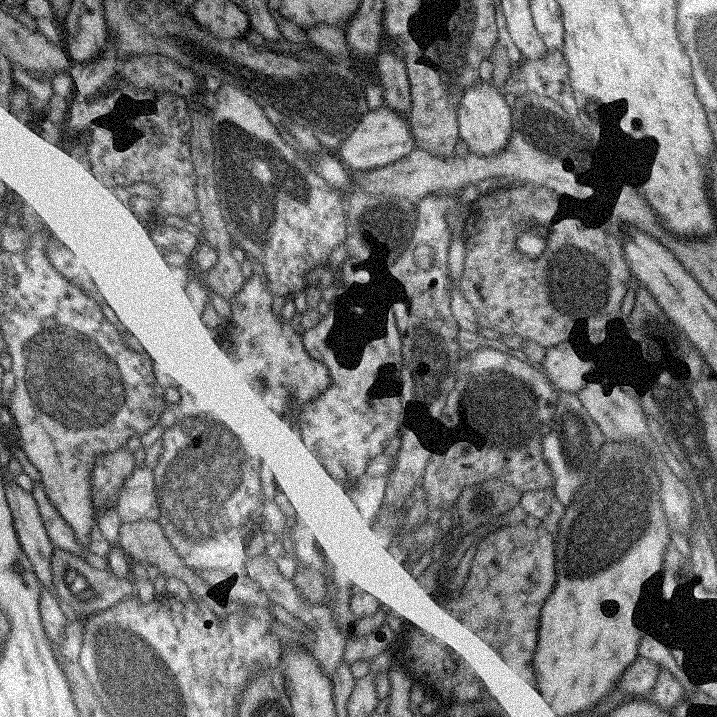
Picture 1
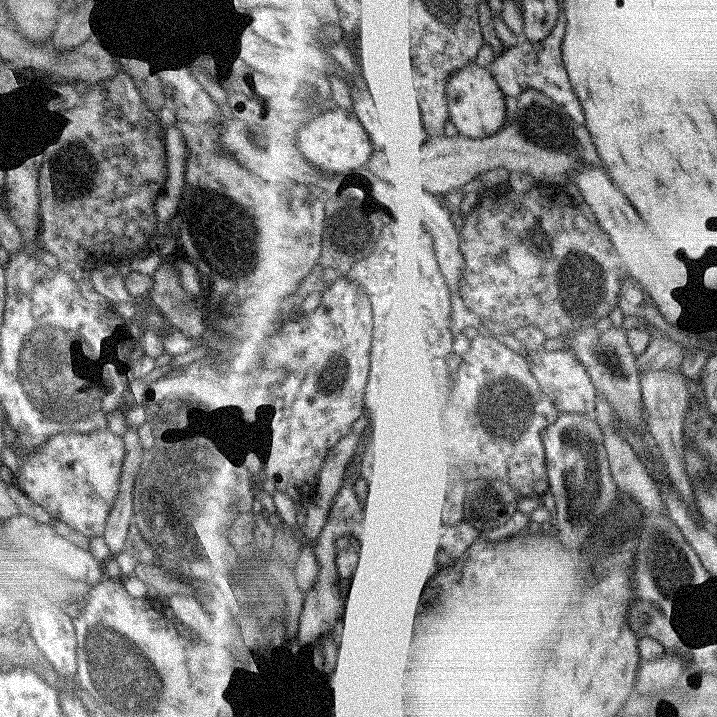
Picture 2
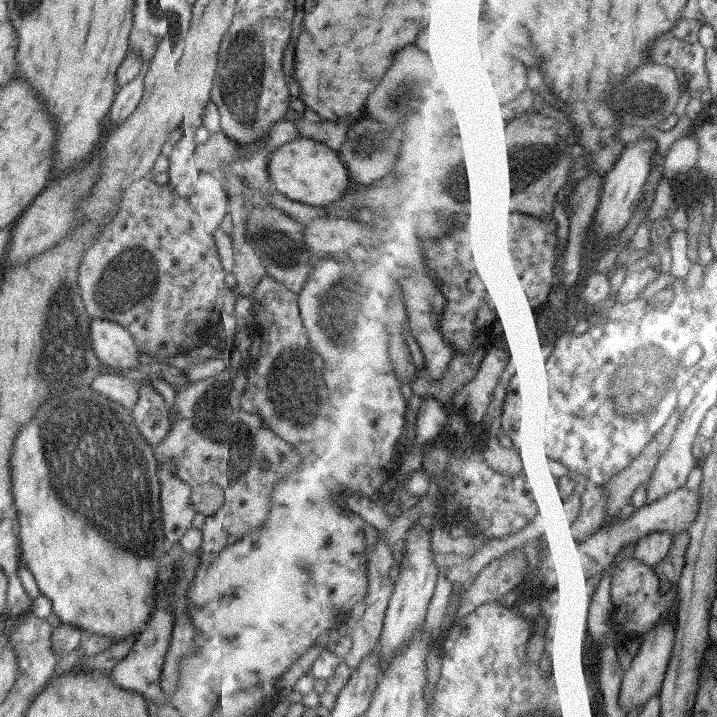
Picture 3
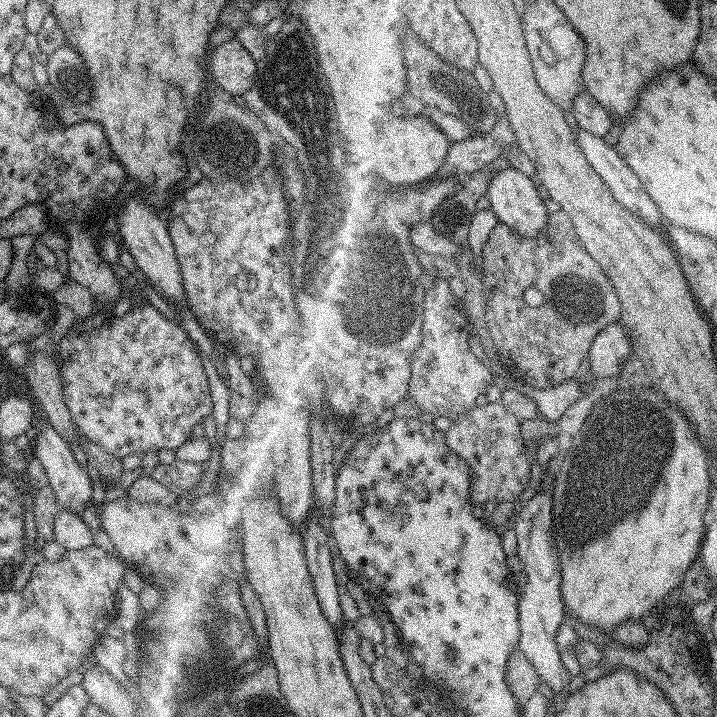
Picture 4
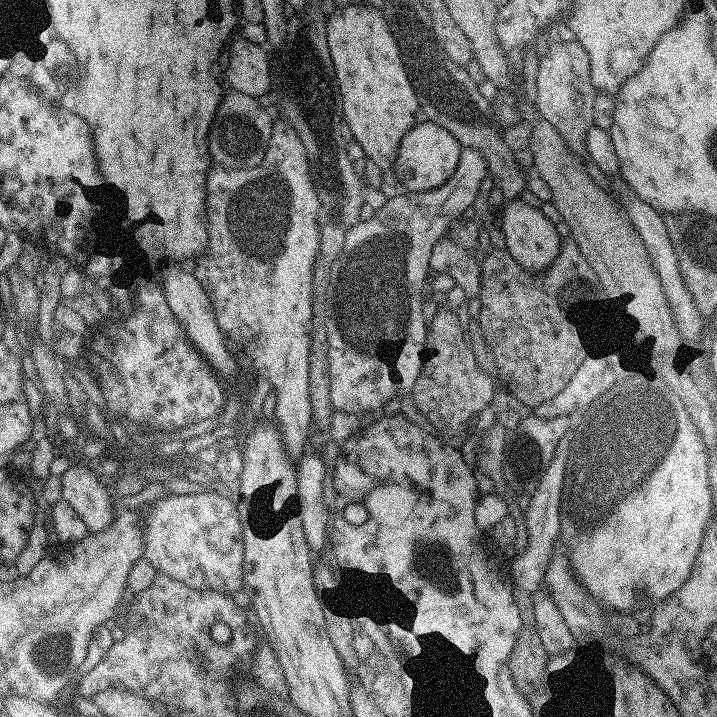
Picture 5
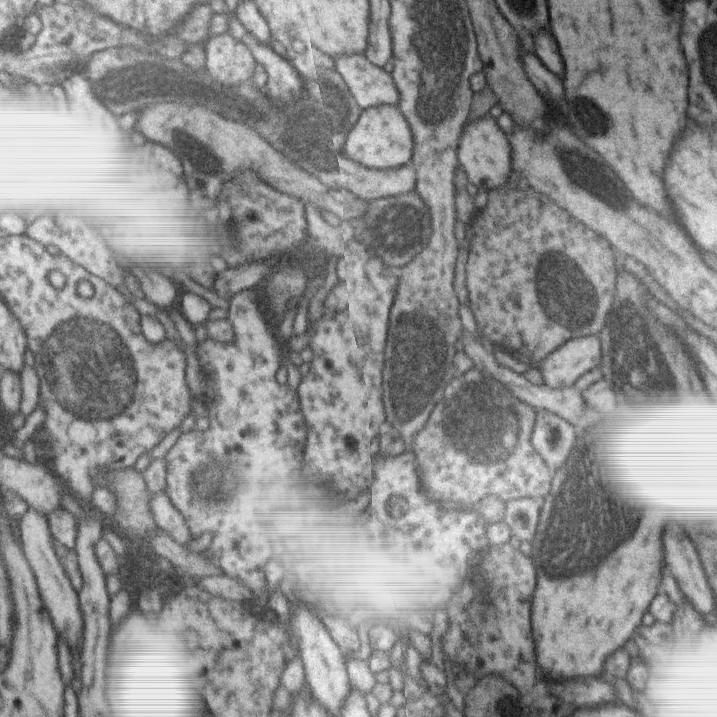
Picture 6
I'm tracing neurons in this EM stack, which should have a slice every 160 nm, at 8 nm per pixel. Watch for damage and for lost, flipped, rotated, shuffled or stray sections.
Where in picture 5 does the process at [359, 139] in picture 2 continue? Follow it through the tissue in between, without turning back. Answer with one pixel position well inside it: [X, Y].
[428, 156]

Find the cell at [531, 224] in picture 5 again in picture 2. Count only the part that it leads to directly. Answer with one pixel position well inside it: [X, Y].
[476, 106]

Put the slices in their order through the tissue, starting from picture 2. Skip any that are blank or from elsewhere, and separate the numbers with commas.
2, 1, 6, 3, 4, 5

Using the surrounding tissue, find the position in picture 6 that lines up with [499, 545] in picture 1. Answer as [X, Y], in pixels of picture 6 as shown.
[483, 555]

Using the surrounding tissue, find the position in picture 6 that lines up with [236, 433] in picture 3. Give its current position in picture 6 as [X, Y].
[474, 405]

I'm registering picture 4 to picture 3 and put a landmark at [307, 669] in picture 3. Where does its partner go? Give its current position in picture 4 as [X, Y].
[392, 624]

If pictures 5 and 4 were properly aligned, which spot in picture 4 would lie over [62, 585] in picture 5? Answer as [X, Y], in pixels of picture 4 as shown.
[59, 595]

